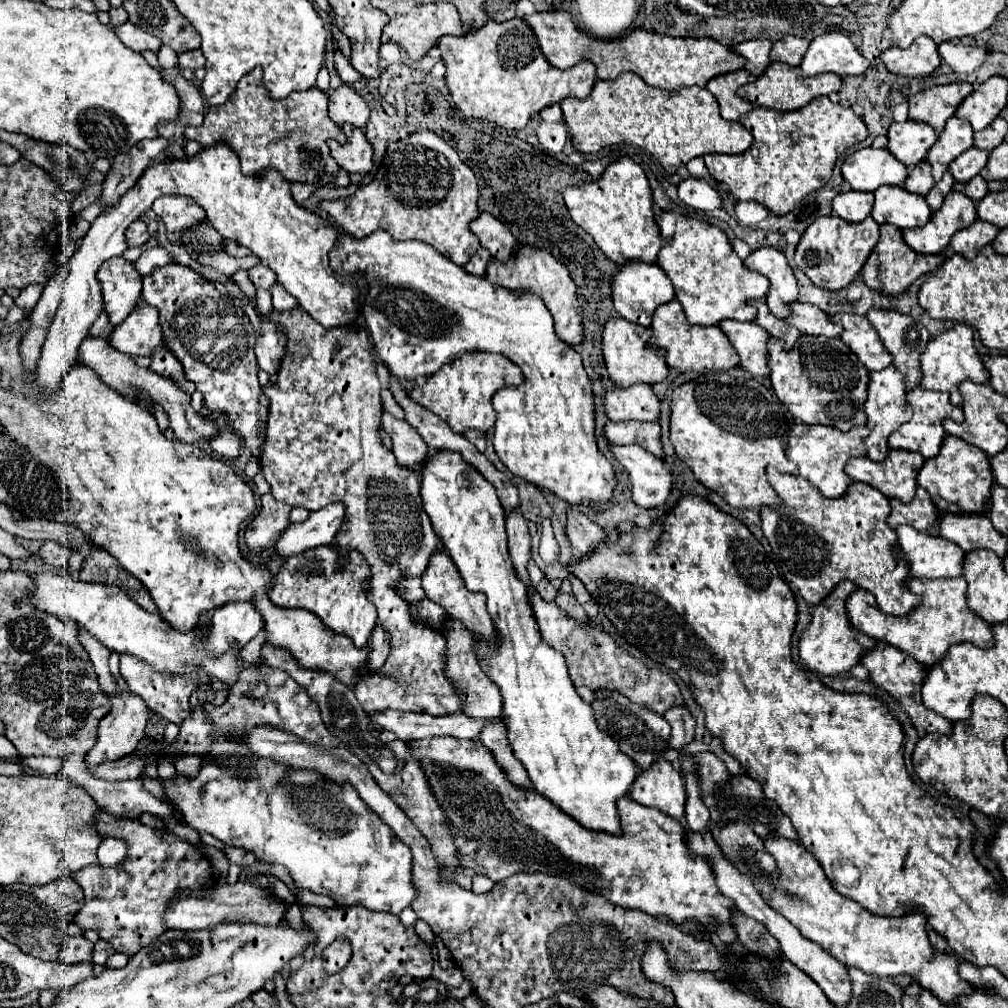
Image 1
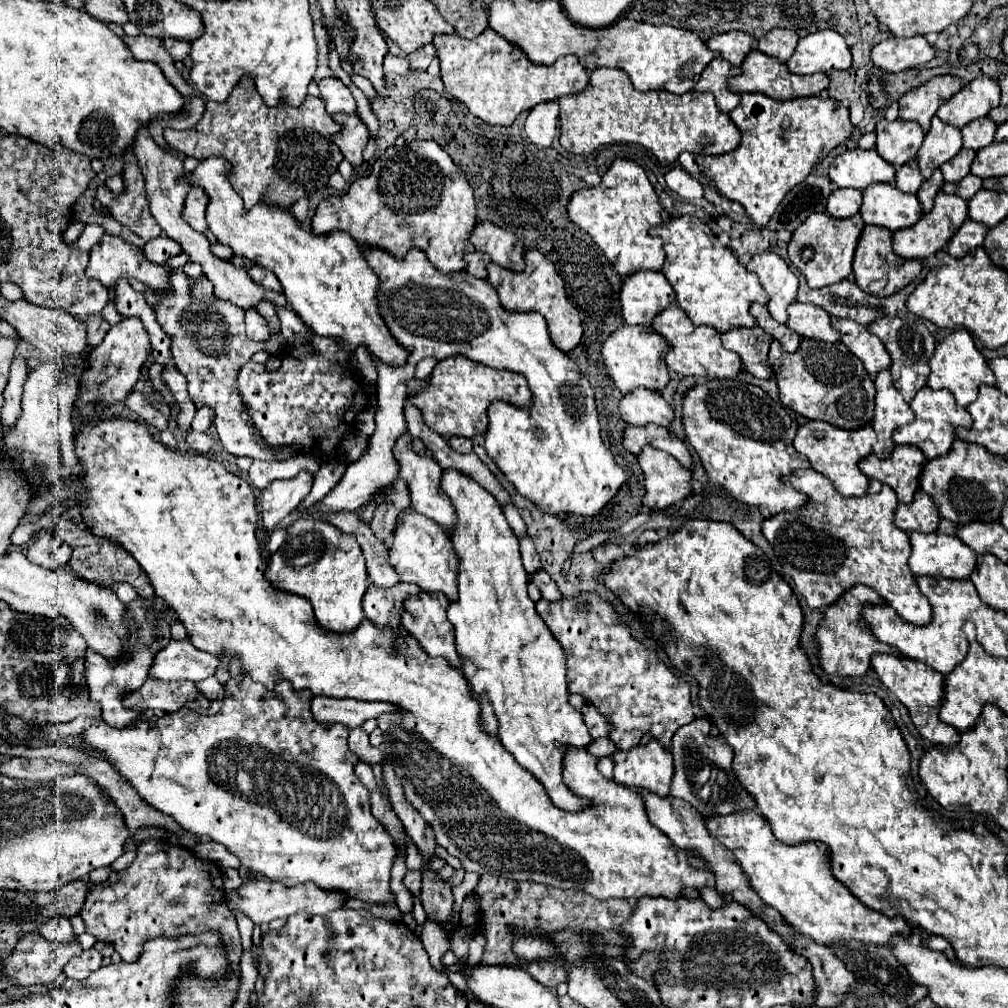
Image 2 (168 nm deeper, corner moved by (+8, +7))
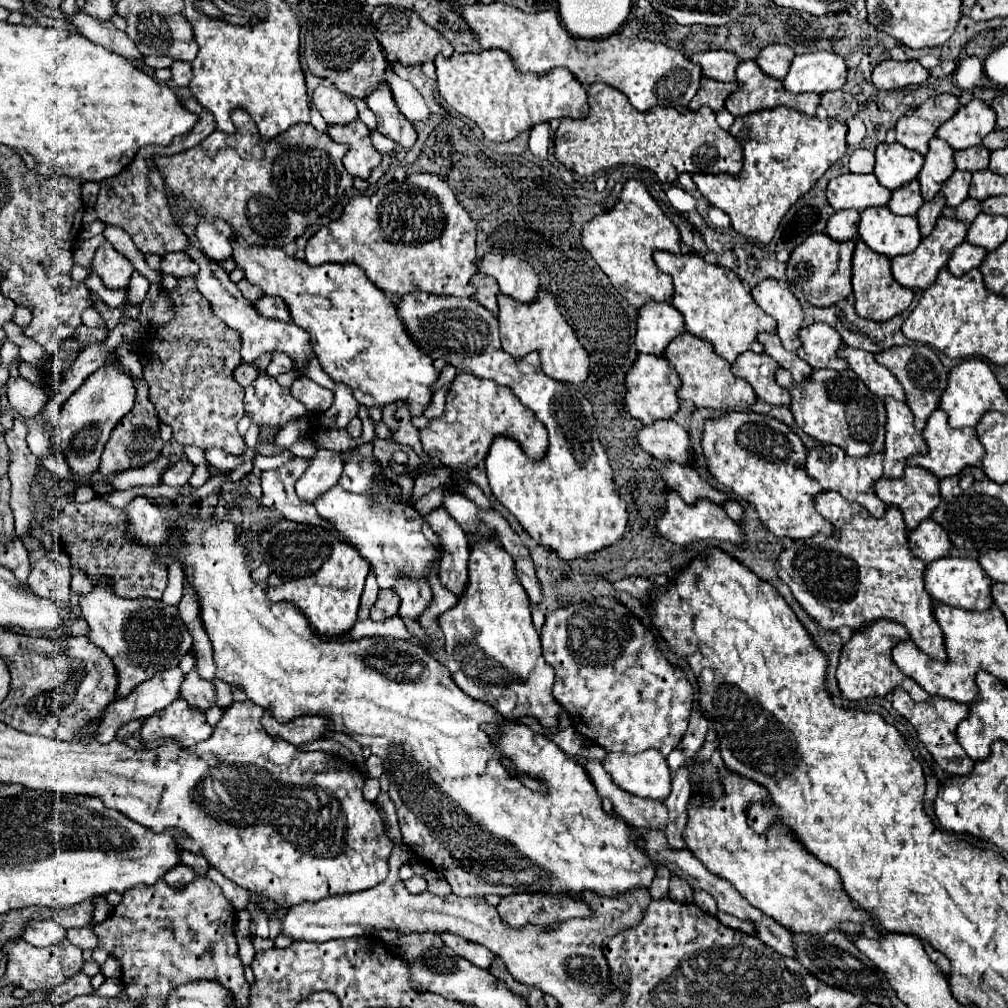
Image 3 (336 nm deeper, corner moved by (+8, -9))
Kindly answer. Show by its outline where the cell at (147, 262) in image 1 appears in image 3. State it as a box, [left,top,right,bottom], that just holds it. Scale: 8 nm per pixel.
[160,252,198,278]

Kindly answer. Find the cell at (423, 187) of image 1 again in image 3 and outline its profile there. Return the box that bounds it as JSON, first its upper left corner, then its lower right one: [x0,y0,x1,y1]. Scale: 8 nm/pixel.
[306,172,478,296]

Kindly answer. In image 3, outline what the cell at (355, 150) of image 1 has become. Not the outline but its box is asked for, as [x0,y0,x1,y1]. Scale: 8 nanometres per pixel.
[328,120,380,180]

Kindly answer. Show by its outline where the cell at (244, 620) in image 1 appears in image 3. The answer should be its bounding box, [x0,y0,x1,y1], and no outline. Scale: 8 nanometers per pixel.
[92,666,184,742]

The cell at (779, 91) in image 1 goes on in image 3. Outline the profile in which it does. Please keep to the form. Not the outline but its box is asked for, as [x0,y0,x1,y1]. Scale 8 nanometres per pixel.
[726,60,820,116]

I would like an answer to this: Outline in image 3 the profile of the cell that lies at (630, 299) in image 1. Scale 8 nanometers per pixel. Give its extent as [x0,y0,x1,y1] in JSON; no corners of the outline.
[636,302,682,356]

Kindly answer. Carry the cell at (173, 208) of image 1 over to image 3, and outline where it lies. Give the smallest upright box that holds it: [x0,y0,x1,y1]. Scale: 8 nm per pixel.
[196,216,232,260]

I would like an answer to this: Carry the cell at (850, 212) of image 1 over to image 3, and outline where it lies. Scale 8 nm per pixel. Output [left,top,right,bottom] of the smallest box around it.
[826,210,860,242]

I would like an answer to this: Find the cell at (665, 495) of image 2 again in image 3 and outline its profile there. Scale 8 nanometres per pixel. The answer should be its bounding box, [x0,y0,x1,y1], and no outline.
[658,488,742,544]

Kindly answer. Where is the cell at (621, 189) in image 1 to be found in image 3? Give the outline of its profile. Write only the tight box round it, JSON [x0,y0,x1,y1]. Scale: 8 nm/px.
[582,180,680,308]

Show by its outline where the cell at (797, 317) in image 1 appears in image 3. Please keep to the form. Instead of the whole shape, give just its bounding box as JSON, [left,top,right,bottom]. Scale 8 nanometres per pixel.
[798,324,848,370]

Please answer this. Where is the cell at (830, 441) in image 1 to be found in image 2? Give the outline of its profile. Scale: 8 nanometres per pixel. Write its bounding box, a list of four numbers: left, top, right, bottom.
[794,420,876,496]

